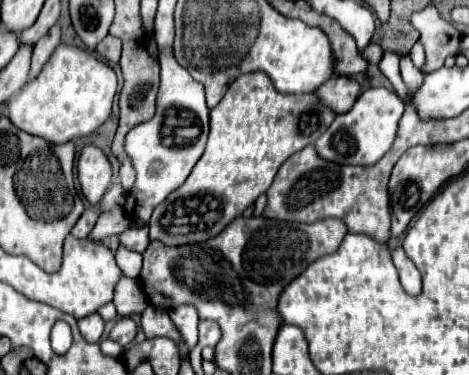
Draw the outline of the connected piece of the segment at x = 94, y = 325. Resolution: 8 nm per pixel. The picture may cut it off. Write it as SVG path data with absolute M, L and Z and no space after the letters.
M97 313L79 319L79 331L87 343L99 343L99 339L103 335L103 327L105 327L105 323Z

